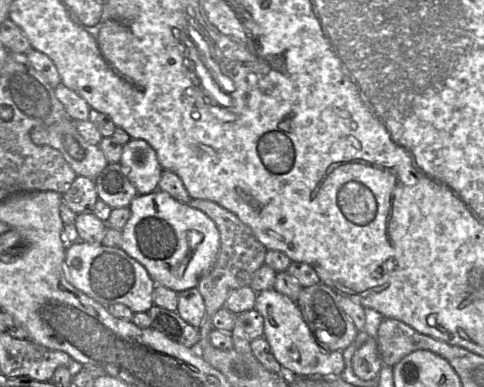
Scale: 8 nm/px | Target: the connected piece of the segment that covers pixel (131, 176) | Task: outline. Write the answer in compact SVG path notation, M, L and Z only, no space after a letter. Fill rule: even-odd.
M130 139L122 147L120 165L138 194L158 190L163 168L155 150L141 139Z

